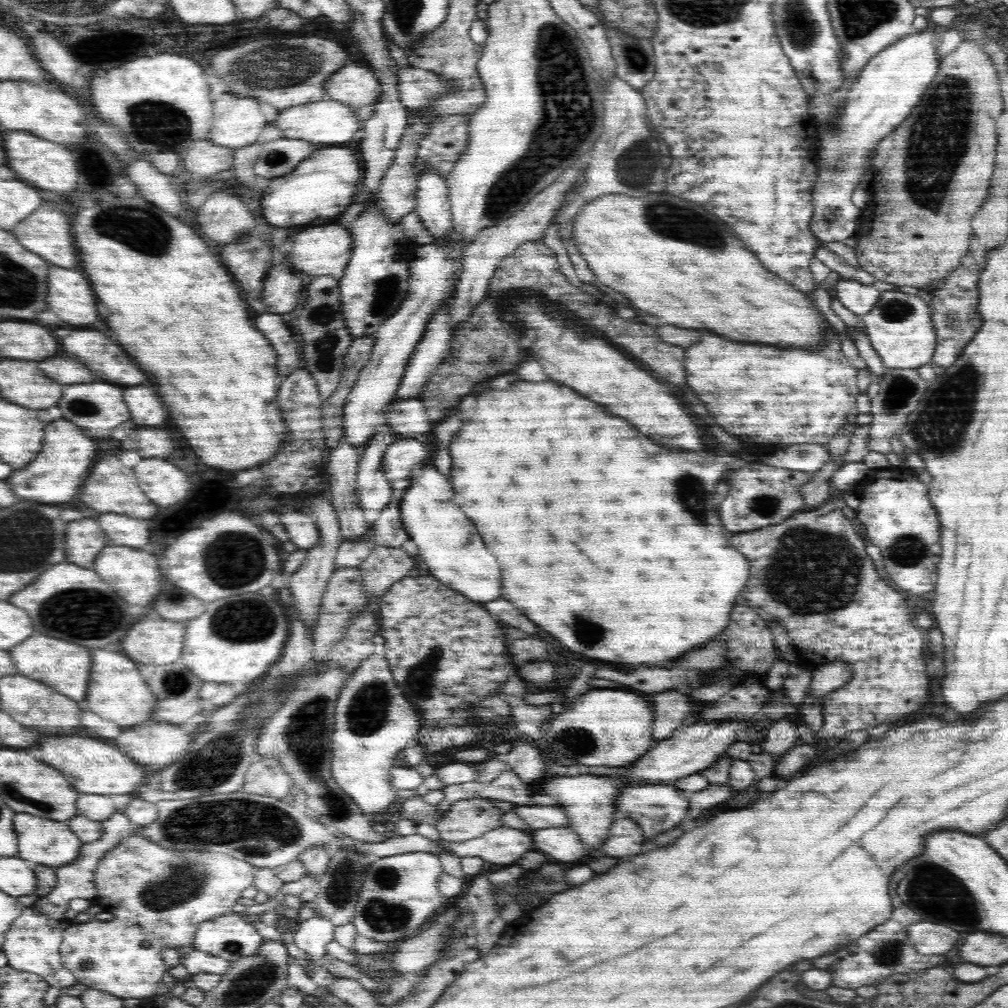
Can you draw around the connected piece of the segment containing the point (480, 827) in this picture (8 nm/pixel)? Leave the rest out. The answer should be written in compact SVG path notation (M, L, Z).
M482 798L457 800L434 825L446 842L464 842L500 827L502 814Z

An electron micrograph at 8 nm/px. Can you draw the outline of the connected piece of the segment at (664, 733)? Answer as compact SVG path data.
M668 690L662 694L652 694L648 700L654 704L654 740L665 740L674 736L681 728L684 718L690 720L695 710L695 703L680 691Z

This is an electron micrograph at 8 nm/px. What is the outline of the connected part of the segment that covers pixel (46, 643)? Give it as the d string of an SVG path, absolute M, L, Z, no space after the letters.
M33 634L24 642L13 646L9 653L18 674L26 674L28 678L40 680L68 698L76 701L85 700L88 690L88 674L92 666L92 658L86 648L70 644L70 642L62 642L58 638Z

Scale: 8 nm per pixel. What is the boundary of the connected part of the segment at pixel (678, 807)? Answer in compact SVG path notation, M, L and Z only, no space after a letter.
M645 785L638 787L625 787L618 800L616 800L616 812L627 812L627 816L640 823L646 842L656 838L662 832L668 832L676 828L684 818L688 816L688 798L680 794L674 786Z

